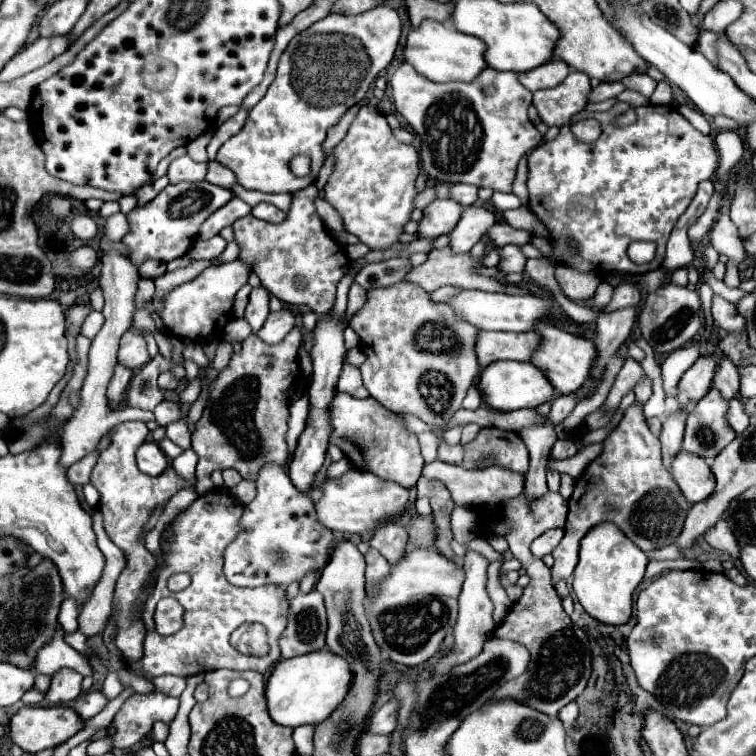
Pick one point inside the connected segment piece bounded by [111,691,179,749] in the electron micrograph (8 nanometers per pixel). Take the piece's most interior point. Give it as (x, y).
(139, 712)

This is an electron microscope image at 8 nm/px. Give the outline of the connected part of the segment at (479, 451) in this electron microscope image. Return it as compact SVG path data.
M497 427L481 429L479 435L465 445L463 467L475 469L483 457L495 457L497 465L519 473L527 473L529 467L529 451L523 439L513 431L503 431Z

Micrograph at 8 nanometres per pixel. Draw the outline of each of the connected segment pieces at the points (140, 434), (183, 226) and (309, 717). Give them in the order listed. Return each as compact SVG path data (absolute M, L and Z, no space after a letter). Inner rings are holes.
M127 421L119 423L115 429L109 431L109 447L103 449L97 457L97 463L91 471L91 485L95 485L95 489L101 495L99 501L99 511L103 515L103 527L109 535L109 539L121 547L127 555L127 567L123 569L117 585L115 585L115 601L119 601L119 615L117 615L117 623L119 623L119 633L115 637L115 645L123 651L127 661L137 661L143 655L143 637L145 637L145 627L141 619L133 619L135 617L135 601L139 597L139 591L143 591L145 587L149 587L149 573L153 571L157 559L153 553L149 553L145 549L143 543L139 543L139 535L141 529L145 525L145 521L149 519L149 515L153 513L153 509L159 503L167 503L181 487L183 481L175 475L175 471L168 467L163 475L151 476L141 473L136 463L136 451L139 446L146 440L149 429L145 422Z
M199 181L199 183L179 183L167 185L151 203L139 205L127 213L129 219L129 233L123 237L123 243L129 247L129 259L139 267L145 259L159 259L159 261L173 261L183 257L191 243L195 241L201 223L213 215L219 207L223 207L233 193L225 187Z
M313 651L301 657L281 659L279 663L275 663L275 669L265 683L267 713L275 723L287 727L321 723L343 701L351 677L353 673L347 661L329 651Z

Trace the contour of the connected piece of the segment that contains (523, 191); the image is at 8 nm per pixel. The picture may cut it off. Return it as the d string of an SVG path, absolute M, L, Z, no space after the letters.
M523 157L519 161L519 167L517 167L517 177L513 181L513 193L521 199L523 205L529 203L529 191L527 191L527 157Z

